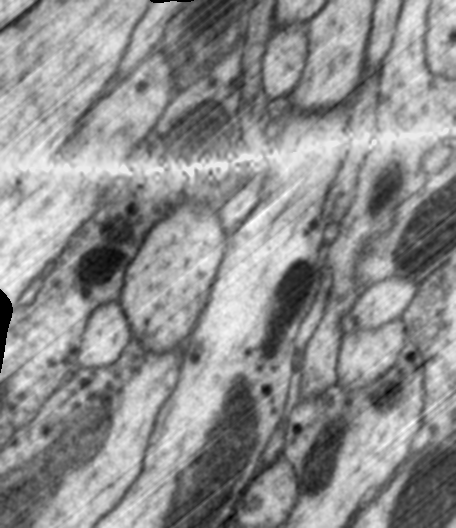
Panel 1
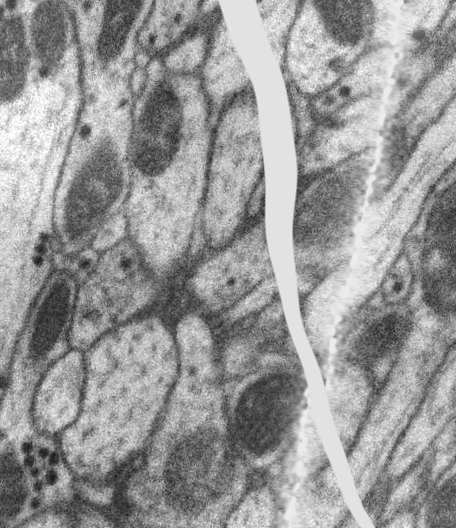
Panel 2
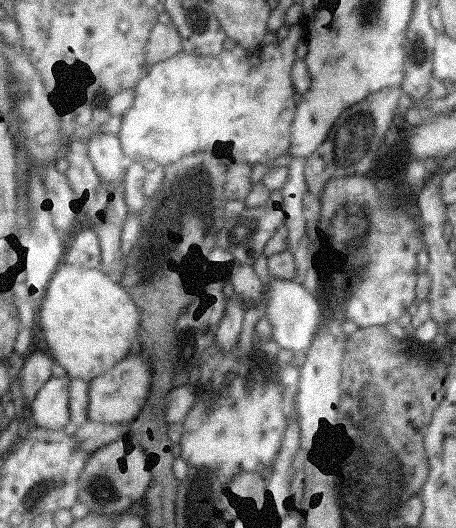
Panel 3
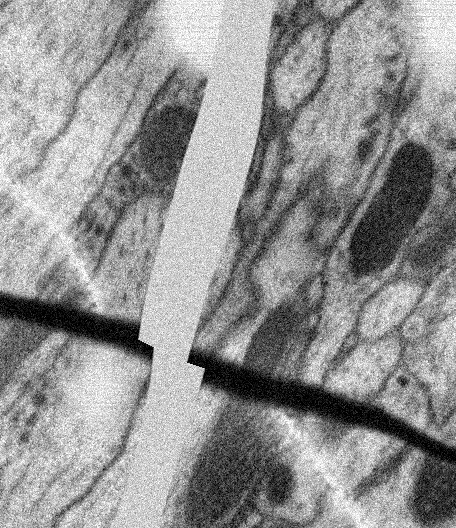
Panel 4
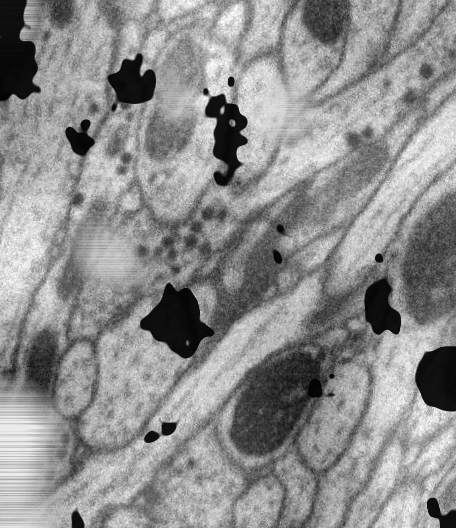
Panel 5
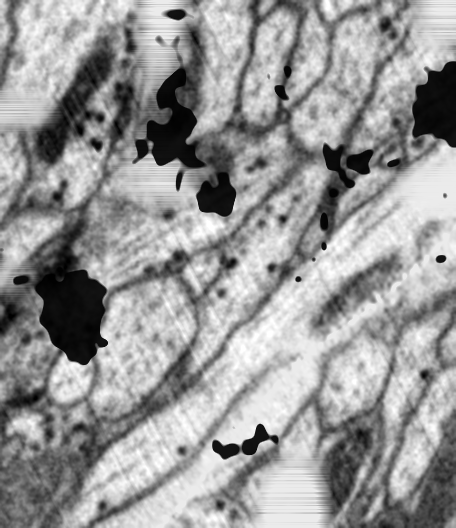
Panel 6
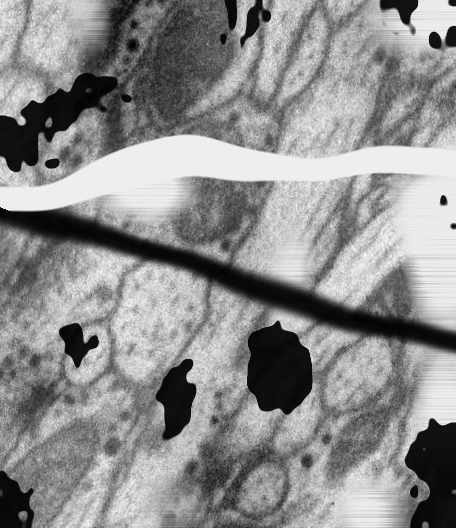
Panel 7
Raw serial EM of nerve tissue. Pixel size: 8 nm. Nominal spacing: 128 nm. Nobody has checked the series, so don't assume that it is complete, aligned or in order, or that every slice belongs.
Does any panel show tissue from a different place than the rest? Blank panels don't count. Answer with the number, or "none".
3

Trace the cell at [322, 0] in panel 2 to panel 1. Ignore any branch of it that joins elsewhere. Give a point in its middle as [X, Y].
[286, 57]

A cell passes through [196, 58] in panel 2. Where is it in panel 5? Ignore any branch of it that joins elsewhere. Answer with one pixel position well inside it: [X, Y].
[229, 27]

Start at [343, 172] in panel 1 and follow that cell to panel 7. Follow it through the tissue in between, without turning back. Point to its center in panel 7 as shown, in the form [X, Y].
[327, 242]

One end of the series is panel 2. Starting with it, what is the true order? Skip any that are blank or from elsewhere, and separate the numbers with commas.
2, 5, 6, 7, 1, 4

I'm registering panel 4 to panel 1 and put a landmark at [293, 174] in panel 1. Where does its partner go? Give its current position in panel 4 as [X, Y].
[303, 197]

